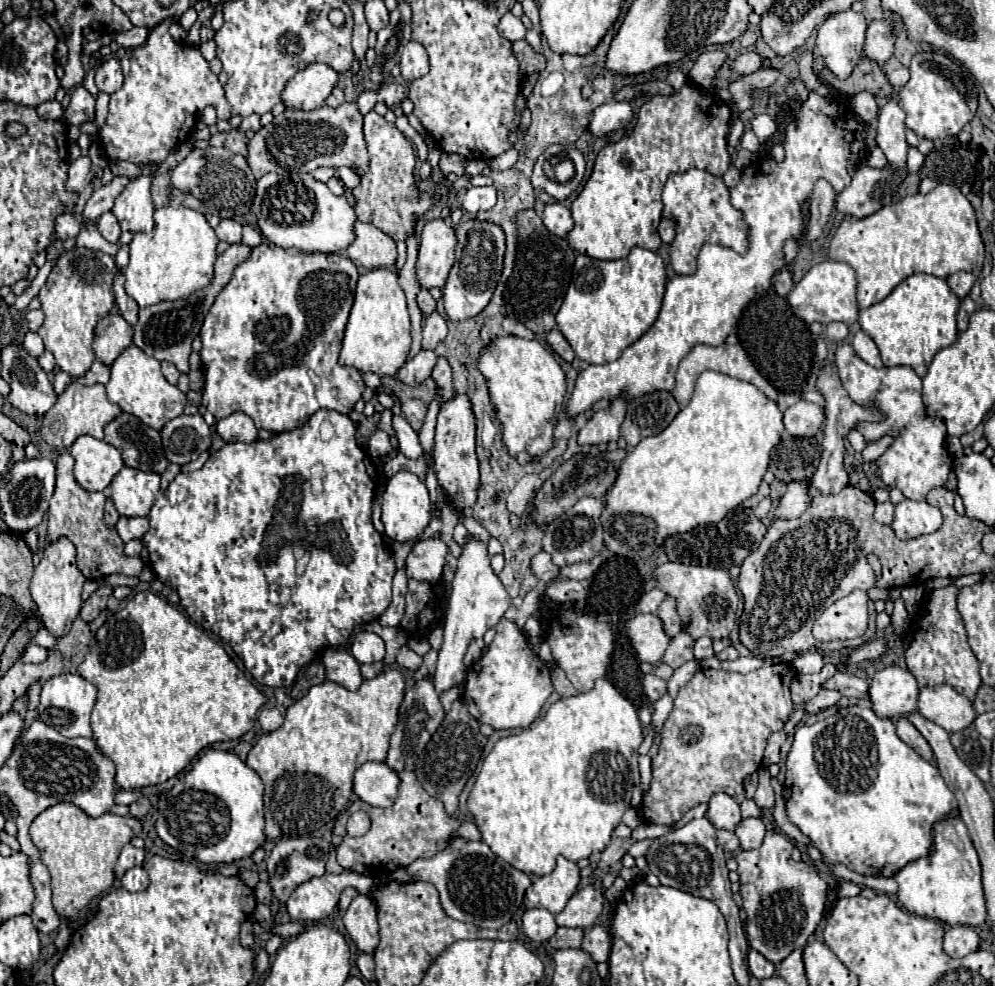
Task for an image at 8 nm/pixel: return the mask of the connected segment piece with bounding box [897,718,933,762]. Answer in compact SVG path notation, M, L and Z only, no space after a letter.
M899 718L897 720L897 734L899 734L899 738L903 740L903 742L907 742L921 758L925 758L925 760L933 760L933 750L931 750L931 746L927 744L927 740L921 736L921 732L907 720L907 718Z

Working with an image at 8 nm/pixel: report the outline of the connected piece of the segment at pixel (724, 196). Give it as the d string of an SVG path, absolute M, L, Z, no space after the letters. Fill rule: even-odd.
M689 170L685 174L673 174L663 188L663 216L673 216L677 220L677 234L671 242L671 264L677 274L693 274L697 264L697 254L705 243L720 244L733 248L739 254L747 250L745 222L743 214L735 210L729 202L729 190L721 176L707 170Z

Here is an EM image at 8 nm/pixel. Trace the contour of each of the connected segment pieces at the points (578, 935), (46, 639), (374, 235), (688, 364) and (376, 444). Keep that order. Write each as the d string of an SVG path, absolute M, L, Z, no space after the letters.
M559 928L548 942L555 950L579 948L583 942L583 930L581 928Z
M39 628L39 632L31 638L31 642L33 642L33 644L39 644L41 648L47 648L47 650L49 650L51 646L55 646L57 638L53 638L45 628Z
M355 222L353 230L355 230L355 240L347 248L347 256L357 266L371 270L371 268L395 264L397 260L395 242L385 232L365 222Z
M699 344L699 346L695 346L695 348L679 362L679 368L677 368L677 374L675 374L677 386L673 388L671 394L675 396L675 400L679 402L681 408L689 404L691 394L693 394L693 388L695 388L695 382L697 382L699 374L705 372L705 370L715 370L715 372L727 374L727 376L731 376L731 378L745 380L745 382L757 386L761 392L765 392L771 400L777 400L777 390L757 372L757 368L755 368L755 366L751 364L751 360L747 358L743 346L739 346L739 344L733 344L733 346L731 346L731 344L721 344L721 346L705 346L705 344Z
M375 430L371 434L371 438L369 438L369 452L371 452L371 456L375 456L375 458L387 456L391 450L393 450L393 446L389 442L389 436L383 430Z

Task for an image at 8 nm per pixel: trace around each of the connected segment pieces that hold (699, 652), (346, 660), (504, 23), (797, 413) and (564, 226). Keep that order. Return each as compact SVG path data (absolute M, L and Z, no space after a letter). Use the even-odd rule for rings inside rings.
M703 636L695 642L695 660L703 660L703 658L711 658L713 656L713 648L711 648L711 638Z
M329 648L323 654L323 664L325 664L327 680L331 680L347 690L357 690L361 686L363 676L359 672L359 662L355 662L351 652L347 652L347 650L341 652L341 650Z
M507 12L501 22L499 22L499 32L511 40L511 42L517 42L517 40L523 40L525 38L525 26L521 22L521 18L515 18L511 12Z
M799 400L783 412L785 430L793 436L815 436L823 426L823 410L817 404Z
M559 202L547 204L545 212L543 212L543 224L551 234L555 234L559 238L565 238L573 228L571 210L567 206L559 204Z

